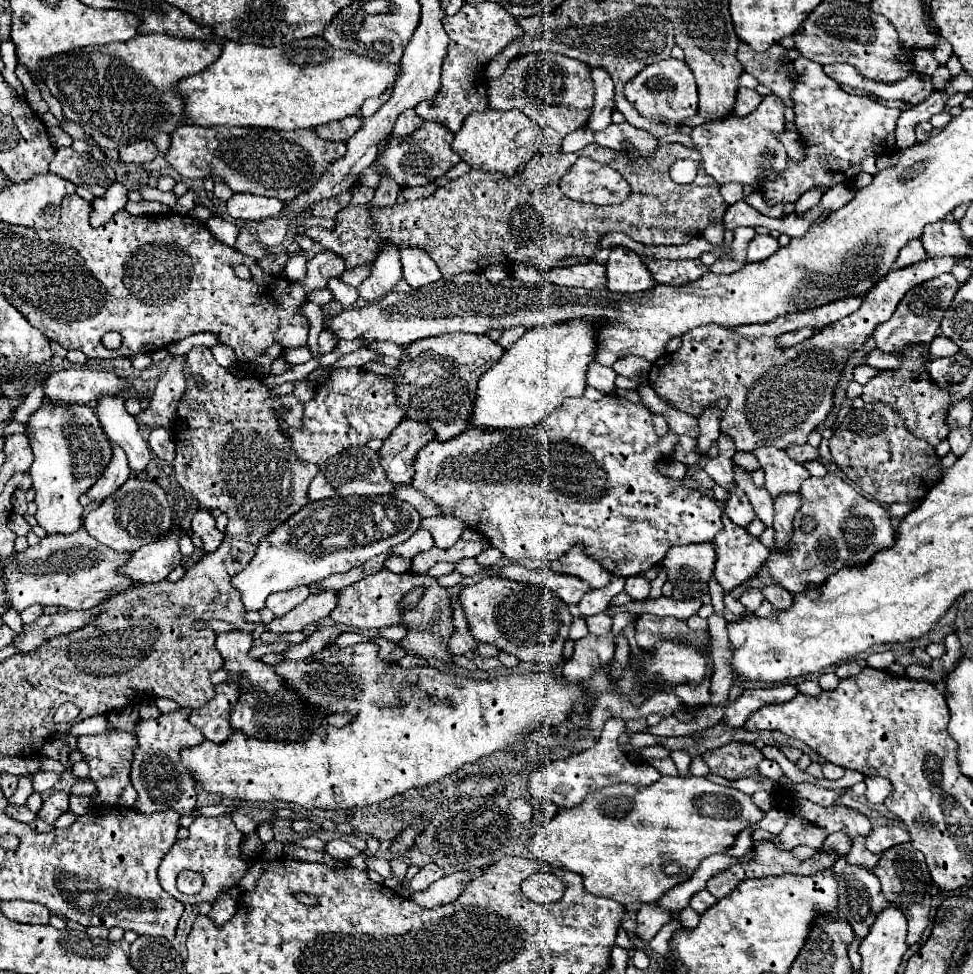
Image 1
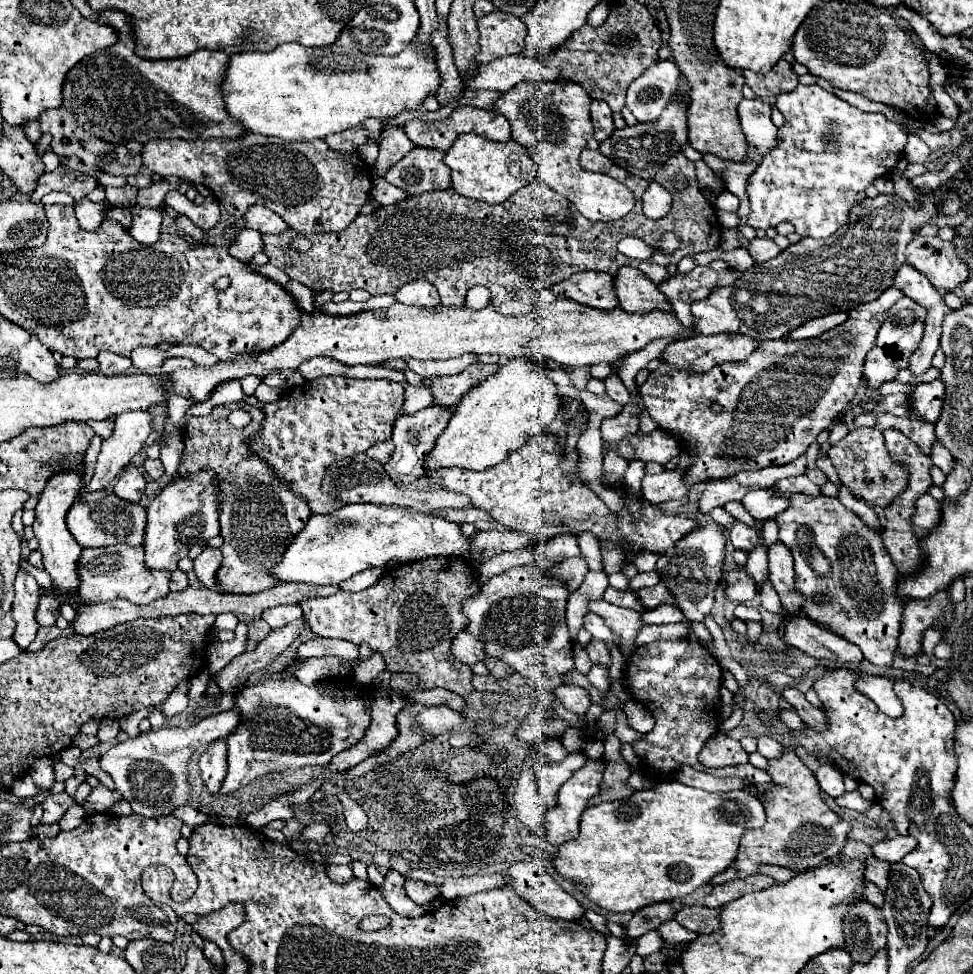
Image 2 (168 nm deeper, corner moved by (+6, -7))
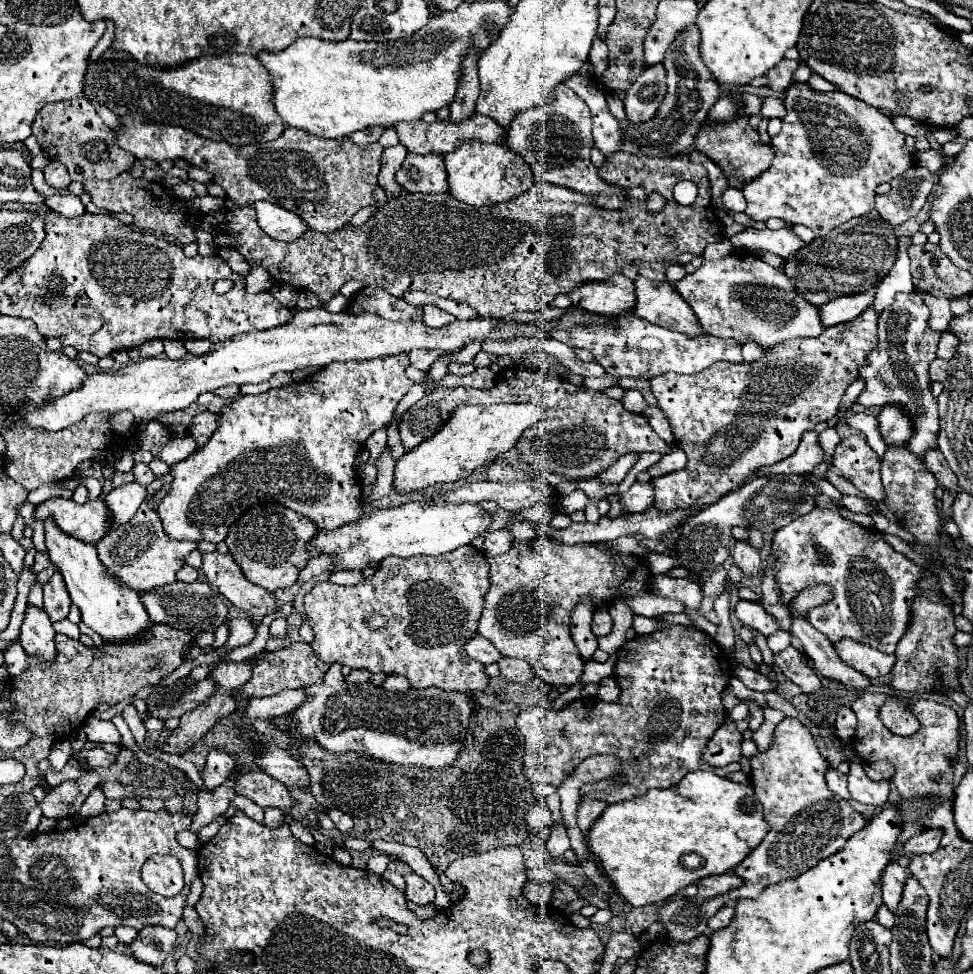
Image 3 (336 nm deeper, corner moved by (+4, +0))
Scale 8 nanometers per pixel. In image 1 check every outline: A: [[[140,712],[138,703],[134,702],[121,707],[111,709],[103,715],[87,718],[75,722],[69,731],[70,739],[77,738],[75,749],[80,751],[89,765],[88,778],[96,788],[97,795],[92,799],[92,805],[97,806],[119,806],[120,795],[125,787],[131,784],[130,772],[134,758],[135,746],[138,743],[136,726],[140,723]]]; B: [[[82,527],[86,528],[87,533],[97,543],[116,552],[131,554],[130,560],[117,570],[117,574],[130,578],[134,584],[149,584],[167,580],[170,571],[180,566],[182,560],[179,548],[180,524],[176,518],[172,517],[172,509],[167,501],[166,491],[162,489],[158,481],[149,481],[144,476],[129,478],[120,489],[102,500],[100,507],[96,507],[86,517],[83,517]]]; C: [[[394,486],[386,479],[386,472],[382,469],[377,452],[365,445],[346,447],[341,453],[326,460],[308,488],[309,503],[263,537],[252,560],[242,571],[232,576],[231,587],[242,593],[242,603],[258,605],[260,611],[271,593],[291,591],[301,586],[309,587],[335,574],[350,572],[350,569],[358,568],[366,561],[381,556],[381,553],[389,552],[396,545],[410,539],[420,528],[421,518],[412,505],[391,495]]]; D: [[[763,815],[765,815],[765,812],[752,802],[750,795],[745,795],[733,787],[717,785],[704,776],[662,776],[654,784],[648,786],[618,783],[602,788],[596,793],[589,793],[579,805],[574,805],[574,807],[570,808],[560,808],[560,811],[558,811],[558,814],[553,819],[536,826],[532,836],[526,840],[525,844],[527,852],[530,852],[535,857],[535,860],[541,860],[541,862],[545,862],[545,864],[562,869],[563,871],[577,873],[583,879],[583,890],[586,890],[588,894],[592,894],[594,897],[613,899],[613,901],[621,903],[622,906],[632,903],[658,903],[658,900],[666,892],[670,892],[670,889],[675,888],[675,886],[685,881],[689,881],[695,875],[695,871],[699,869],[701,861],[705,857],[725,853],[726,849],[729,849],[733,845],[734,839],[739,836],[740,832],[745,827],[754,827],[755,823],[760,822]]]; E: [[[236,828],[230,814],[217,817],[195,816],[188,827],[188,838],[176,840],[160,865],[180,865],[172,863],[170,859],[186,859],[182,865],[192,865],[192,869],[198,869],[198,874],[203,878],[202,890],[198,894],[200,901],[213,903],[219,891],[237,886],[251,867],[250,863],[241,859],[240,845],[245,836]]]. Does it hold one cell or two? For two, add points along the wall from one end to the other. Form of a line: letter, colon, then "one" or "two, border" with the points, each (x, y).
A: two, border (104, 714), (106, 725), (109, 728), (105, 732), (82, 734), (76, 737)
B: two, border (176, 519), (169, 533), (147, 544), (143, 544), (131, 554)
C: two, border (390, 494), (329, 496), (309, 501)
D: one
E: one

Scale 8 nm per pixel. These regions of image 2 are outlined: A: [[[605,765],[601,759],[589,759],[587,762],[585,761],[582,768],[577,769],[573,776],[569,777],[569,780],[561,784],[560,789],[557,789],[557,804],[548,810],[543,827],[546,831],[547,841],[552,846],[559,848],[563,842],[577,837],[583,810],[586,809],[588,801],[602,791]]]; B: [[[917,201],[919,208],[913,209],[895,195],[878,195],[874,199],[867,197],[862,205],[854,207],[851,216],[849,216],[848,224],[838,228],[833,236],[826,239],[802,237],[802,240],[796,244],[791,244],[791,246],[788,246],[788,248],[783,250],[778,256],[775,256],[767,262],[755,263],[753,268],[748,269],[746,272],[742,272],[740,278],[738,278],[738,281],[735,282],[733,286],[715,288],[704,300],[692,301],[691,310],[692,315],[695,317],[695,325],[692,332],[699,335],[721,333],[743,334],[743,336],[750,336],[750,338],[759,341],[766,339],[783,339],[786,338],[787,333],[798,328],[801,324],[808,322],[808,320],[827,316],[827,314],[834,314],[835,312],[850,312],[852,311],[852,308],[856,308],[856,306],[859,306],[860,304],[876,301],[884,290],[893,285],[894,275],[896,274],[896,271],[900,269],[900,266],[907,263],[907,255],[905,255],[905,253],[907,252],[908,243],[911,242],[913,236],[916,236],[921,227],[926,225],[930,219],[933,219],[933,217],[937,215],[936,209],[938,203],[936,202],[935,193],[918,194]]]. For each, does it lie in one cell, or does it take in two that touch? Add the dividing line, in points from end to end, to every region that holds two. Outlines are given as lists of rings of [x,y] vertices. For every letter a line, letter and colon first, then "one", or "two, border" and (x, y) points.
A: one
B: one

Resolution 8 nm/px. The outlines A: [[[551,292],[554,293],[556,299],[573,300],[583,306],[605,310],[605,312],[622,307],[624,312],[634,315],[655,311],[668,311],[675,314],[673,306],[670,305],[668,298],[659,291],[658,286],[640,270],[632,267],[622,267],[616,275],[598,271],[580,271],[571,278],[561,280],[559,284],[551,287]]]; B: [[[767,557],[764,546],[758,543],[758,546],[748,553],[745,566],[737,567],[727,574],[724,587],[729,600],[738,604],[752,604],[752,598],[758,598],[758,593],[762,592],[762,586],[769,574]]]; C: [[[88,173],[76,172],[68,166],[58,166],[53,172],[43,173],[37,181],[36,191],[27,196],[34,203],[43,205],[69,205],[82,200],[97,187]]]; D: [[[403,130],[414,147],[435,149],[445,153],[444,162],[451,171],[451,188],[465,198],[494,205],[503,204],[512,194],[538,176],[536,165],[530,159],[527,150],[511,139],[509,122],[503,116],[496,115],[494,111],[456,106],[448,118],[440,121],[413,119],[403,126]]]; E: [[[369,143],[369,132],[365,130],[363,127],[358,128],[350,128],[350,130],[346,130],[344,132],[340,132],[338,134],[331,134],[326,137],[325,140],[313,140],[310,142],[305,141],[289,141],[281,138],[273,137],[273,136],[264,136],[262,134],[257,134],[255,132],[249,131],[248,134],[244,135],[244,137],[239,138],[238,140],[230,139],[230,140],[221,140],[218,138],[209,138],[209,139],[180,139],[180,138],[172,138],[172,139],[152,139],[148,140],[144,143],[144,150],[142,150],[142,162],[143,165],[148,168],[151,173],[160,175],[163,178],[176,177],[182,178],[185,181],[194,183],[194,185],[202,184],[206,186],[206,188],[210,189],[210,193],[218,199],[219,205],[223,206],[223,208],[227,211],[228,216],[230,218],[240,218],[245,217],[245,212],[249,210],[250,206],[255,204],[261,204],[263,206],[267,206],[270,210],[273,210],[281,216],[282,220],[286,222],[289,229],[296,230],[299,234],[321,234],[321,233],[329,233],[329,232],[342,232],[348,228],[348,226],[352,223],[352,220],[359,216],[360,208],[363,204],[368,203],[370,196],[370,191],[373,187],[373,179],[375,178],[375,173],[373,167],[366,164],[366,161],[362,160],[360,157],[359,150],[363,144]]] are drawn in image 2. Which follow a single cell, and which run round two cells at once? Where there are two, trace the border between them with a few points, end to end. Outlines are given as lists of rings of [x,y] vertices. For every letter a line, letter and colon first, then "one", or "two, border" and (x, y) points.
A: two, border (613, 275), (613, 286), (620, 306)
B: two, border (744, 566), (754, 583), (757, 593)
C: two, border (75, 200), (64, 191), (52, 190), (46, 193), (39, 202)
D: two, border (511, 139), (508, 141), (495, 141), (475, 132), (466, 132), (461, 134), (444, 152)
E: two, border (325, 140), (329, 147), (338, 151), (356, 151)

